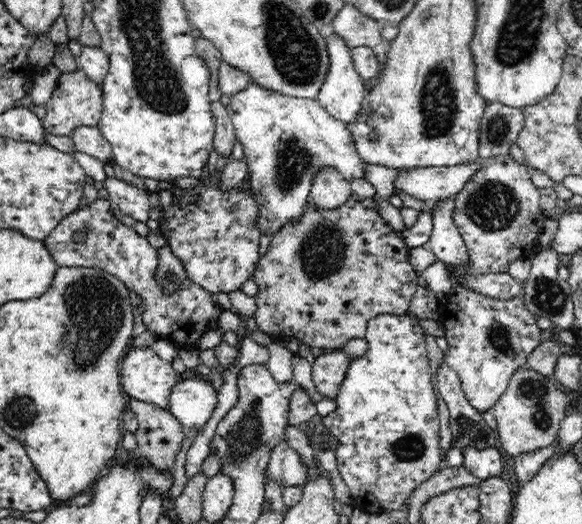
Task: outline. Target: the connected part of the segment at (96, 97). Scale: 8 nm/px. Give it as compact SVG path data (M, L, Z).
M81 69L73 73L61 73L53 88L51 97L42 101L46 116L42 118L43 128L52 136L71 136L81 126L97 126L103 107L102 87L94 84Z

